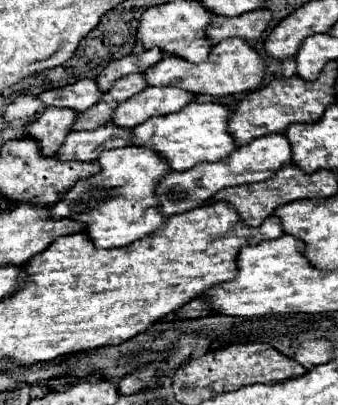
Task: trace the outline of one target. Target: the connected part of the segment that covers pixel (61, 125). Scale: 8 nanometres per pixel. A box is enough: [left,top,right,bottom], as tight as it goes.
[27,107,77,155]

